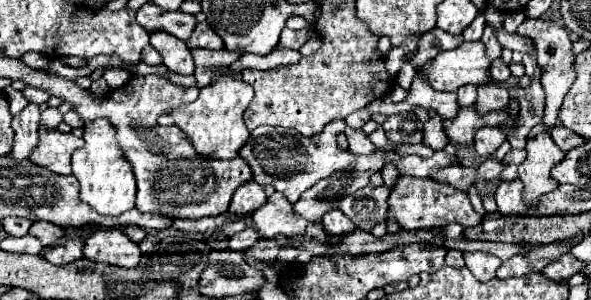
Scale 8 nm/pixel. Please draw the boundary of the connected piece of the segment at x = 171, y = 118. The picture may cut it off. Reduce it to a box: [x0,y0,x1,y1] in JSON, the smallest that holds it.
[158,76,253,160]

